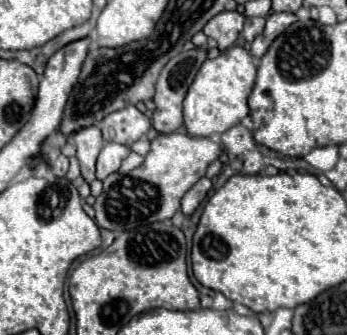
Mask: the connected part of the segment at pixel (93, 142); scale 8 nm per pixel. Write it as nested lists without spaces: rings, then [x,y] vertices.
[[[93,124],[93,126],[87,126],[87,128],[81,128],[81,130],[73,132],[71,140],[77,146],[77,158],[79,158],[79,164],[81,164],[81,174],[91,184],[95,180],[97,156],[101,152],[103,144],[105,144],[105,140],[101,136],[101,130]]]

